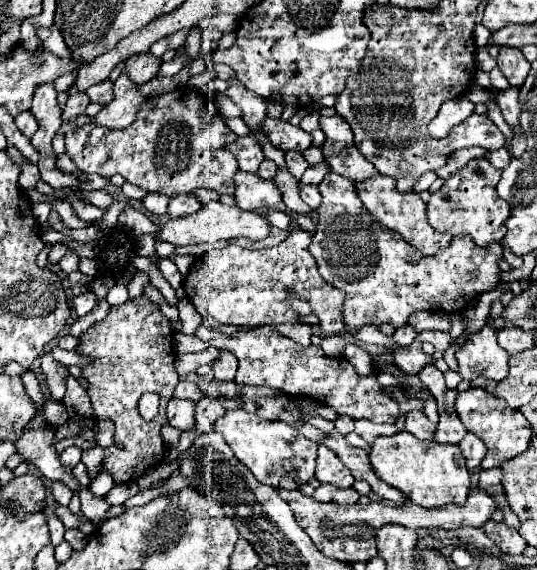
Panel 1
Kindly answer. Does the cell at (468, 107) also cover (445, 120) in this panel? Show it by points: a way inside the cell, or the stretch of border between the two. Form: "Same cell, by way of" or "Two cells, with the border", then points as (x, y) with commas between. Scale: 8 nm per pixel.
Same cell, by way of (448, 118)

